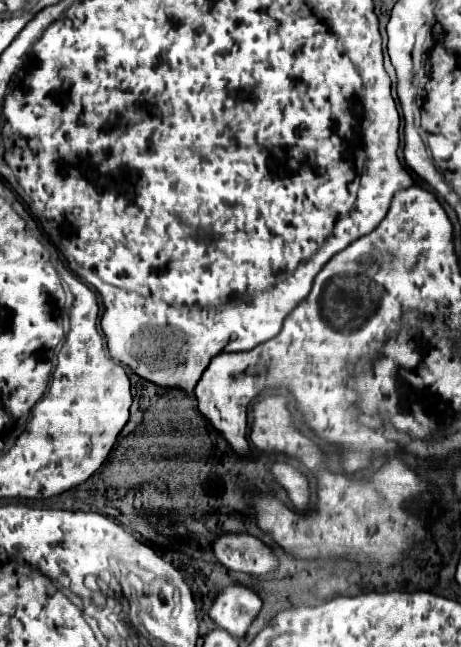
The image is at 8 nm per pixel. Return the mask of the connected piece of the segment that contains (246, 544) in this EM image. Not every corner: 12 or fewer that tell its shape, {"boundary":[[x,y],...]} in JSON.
{"boundary":[[224,533],[214,557],[232,571],[264,575],[278,559],[248,533]]}

